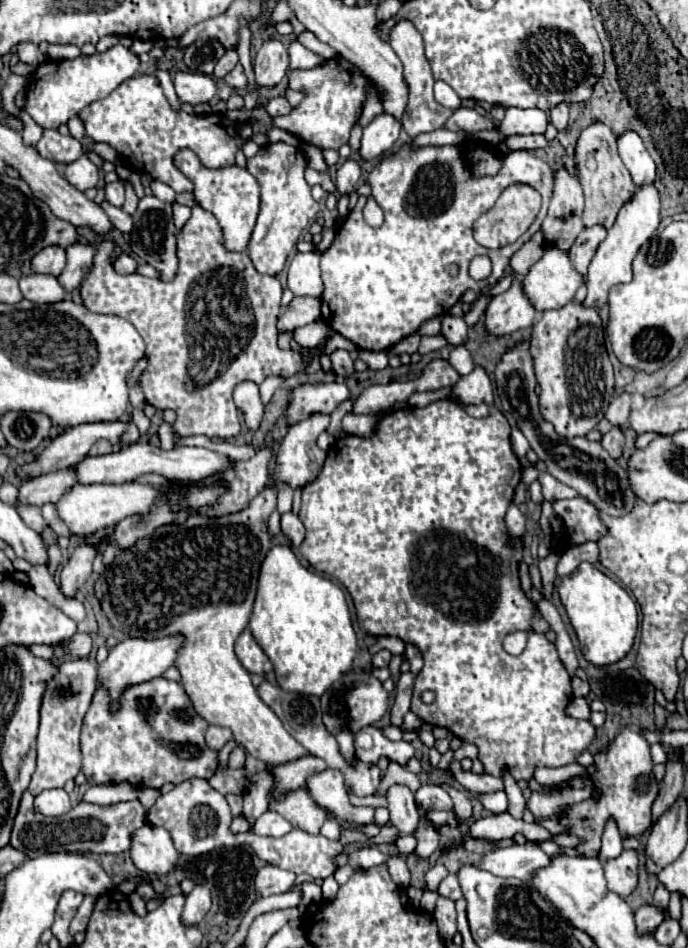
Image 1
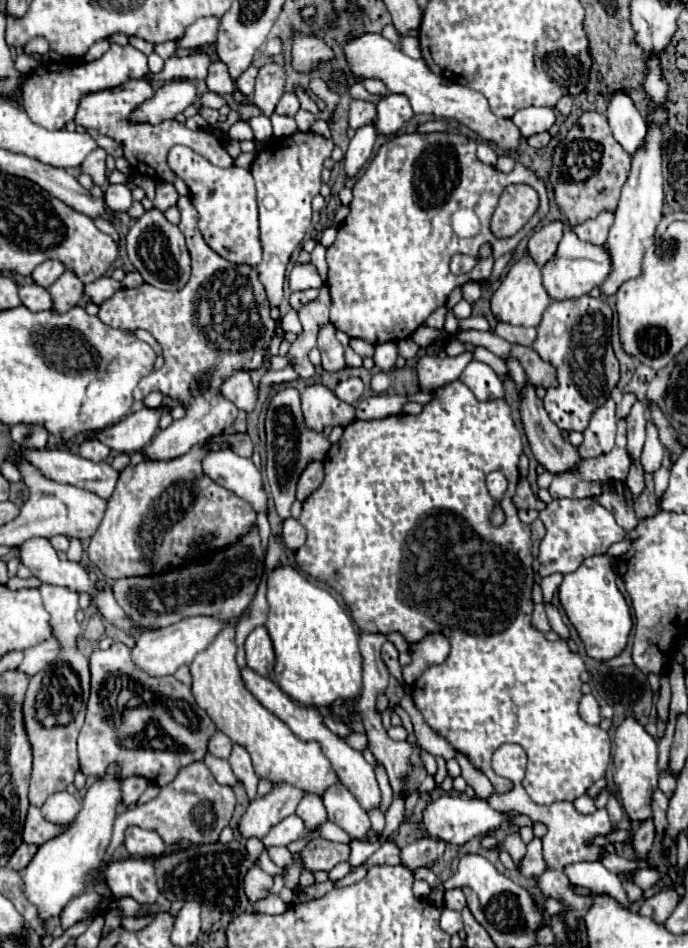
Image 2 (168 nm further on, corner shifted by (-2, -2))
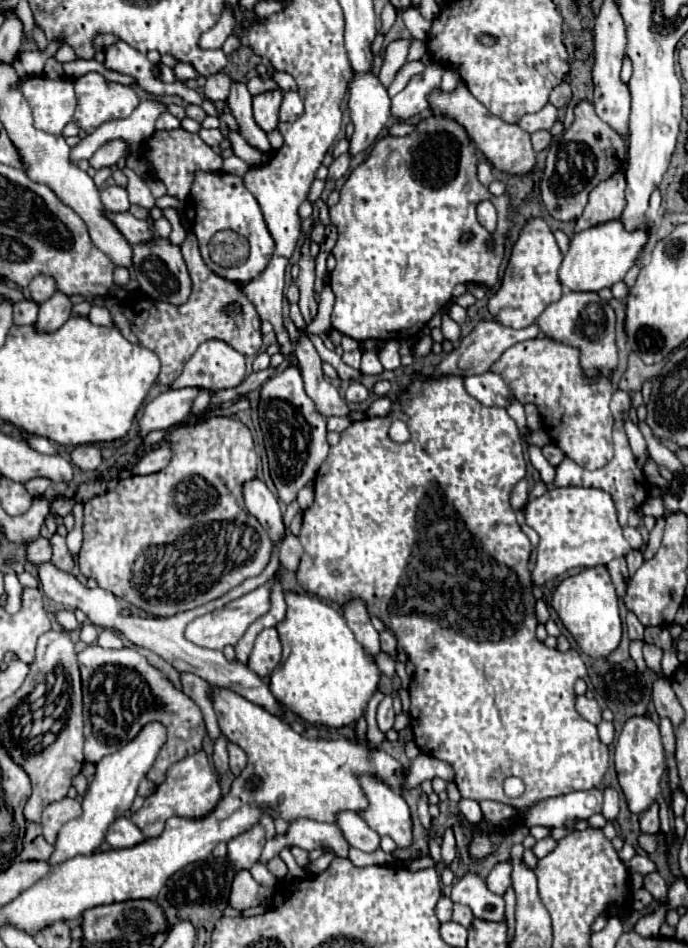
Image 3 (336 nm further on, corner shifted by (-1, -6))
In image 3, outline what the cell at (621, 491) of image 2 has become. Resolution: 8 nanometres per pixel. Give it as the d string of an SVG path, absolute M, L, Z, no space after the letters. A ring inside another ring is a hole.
M625 527L625 539L629 541L629 545L633 549L641 549L643 547L643 537L635 527Z

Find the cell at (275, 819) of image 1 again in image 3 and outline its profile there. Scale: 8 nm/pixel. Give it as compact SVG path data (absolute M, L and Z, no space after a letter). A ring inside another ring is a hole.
M297 819L289 825L287 835L277 835L275 839L267 841L259 861L263 865L267 865L275 855L279 855L279 851L285 845L289 845L289 847L297 845L305 851L325 849L325 851L335 853L337 857L342 858L346 858L349 852L349 843L335 823L319 823L319 821L311 821L311 819Z

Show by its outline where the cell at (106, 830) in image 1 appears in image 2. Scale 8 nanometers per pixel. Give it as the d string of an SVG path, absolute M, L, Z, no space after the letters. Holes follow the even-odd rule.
M30 807L24 823L22 839L24 839L24 843L44 845L48 839L54 839L56 835L60 835L60 831L66 831L66 829L68 829L68 825L54 825L40 815L38 807Z

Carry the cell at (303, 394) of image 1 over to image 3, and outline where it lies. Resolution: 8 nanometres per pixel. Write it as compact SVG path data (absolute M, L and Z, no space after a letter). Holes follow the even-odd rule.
M359 381L351 383L351 385L347 387L347 391L345 391L347 403L363 403L367 397L369 397L369 389L367 389L363 383L359 383Z

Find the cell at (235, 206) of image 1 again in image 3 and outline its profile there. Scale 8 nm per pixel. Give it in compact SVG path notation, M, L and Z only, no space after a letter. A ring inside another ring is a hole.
M195 173L195 181L191 187L191 193L185 201L185 217L191 225L191 231L195 233L199 247L201 247L201 257L207 263L207 267L211 271L215 271L219 277L227 279L227 281L235 281L235 283L249 283L251 279L259 277L261 271L267 267L273 251L275 251L275 241L267 229L267 223L263 219L261 207L257 203L257 199L245 189L243 179L237 175L229 175L229 173ZM221 229L231 229L237 231L239 235L245 235L249 239L251 245L251 253L249 259L235 267L235 269L223 269L219 265L215 265L209 259L207 253L207 243L211 239L213 233L221 231Z

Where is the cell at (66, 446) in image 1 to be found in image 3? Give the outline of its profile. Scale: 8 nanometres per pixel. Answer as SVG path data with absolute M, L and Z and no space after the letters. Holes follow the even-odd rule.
M183 387L169 389L153 399L145 409L139 421L141 437L145 437L153 429L167 429L181 421L193 407L193 401L201 389L199 387Z

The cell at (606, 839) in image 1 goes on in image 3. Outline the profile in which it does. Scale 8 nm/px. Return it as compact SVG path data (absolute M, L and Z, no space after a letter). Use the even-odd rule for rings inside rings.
M605 787L605 801L603 801L603 817L607 821L613 821L619 813L619 795L613 787Z

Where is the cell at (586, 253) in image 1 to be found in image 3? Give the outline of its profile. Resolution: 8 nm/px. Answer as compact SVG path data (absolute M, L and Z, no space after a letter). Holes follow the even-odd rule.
M623 169L615 171L611 179L599 183L591 191L587 207L575 223L575 233L585 231L587 227L601 225L609 219L619 219L625 207L625 187L627 187L627 181L623 179Z

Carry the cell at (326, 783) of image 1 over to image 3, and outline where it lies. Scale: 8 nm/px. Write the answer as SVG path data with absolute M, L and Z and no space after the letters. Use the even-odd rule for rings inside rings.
M353 811L339 813L337 825L341 827L351 847L357 847L365 853L373 853L375 849L379 849L379 835L371 827L367 827L367 823L359 813L353 813Z

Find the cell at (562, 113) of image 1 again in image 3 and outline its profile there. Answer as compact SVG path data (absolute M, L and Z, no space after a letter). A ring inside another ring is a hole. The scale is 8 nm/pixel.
M563 81L563 83L557 85L557 87L553 87L553 91L551 91L551 95L549 95L549 101L551 101L557 109L565 107L565 105L569 103L569 99L571 99L571 87L569 87L567 81Z

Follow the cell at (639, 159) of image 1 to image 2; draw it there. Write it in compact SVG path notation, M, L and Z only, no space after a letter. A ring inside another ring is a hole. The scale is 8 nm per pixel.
M618 93L610 105L608 105L608 121L614 133L614 139L628 151L628 155L634 155L644 147L644 135L646 135L646 123L632 105L632 99L624 93Z

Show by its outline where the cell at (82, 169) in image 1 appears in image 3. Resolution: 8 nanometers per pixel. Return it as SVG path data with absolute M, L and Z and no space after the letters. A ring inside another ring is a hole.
M115 139L111 143L105 143L103 147L99 147L95 151L95 155L89 159L91 167L101 169L101 167L111 167L119 161L119 157L127 155L129 151L129 143L123 143L123 139Z

